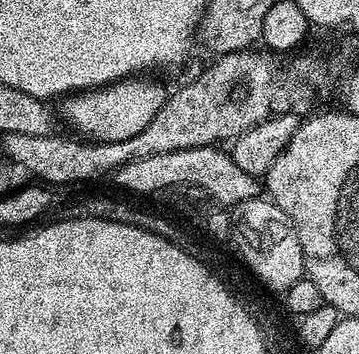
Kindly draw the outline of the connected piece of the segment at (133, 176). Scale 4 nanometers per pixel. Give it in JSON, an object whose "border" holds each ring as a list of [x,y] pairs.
{"border":[[[218,145],[161,152],[157,156],[133,160],[115,171],[113,181],[131,194],[155,194],[158,190],[169,189],[170,186],[196,186],[203,190],[208,199],[216,198],[219,201],[216,203],[223,208],[236,208],[243,201],[258,199],[261,194],[260,179],[249,176],[249,172],[241,172],[230,153]]]}

